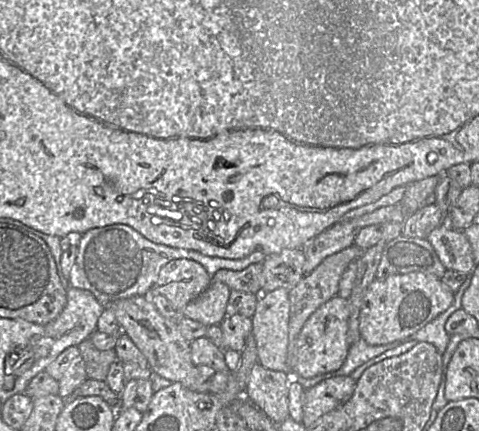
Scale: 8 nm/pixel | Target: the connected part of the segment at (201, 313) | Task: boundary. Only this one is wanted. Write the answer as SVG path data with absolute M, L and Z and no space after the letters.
M213 278L208 288L181 310L187 318L207 326L220 325L227 316L230 293L226 284Z

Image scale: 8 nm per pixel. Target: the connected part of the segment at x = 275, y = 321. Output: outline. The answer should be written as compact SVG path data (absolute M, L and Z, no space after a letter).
M278 288L260 294L251 318L252 336L257 344L258 364L267 369L289 372L289 313L289 290Z

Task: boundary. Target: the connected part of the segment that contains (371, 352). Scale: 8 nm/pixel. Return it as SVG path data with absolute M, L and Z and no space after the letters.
M363 338L359 339L350 345L346 360L338 370L309 378L306 381L300 381L301 385L306 389L327 378L349 376L355 369L363 365L365 362L389 349L395 348L401 343L402 342L393 342L385 345L369 345Z

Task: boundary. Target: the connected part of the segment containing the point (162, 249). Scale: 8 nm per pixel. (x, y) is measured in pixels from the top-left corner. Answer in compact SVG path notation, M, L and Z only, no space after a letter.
M112 224L90 229L82 234L68 280L71 287L90 291L101 304L108 306L119 299L150 294L160 270L171 260L196 261L213 277L220 269L240 271L251 264L263 263L266 257L261 251L254 251L242 259L206 256L195 250L153 243L130 226Z

